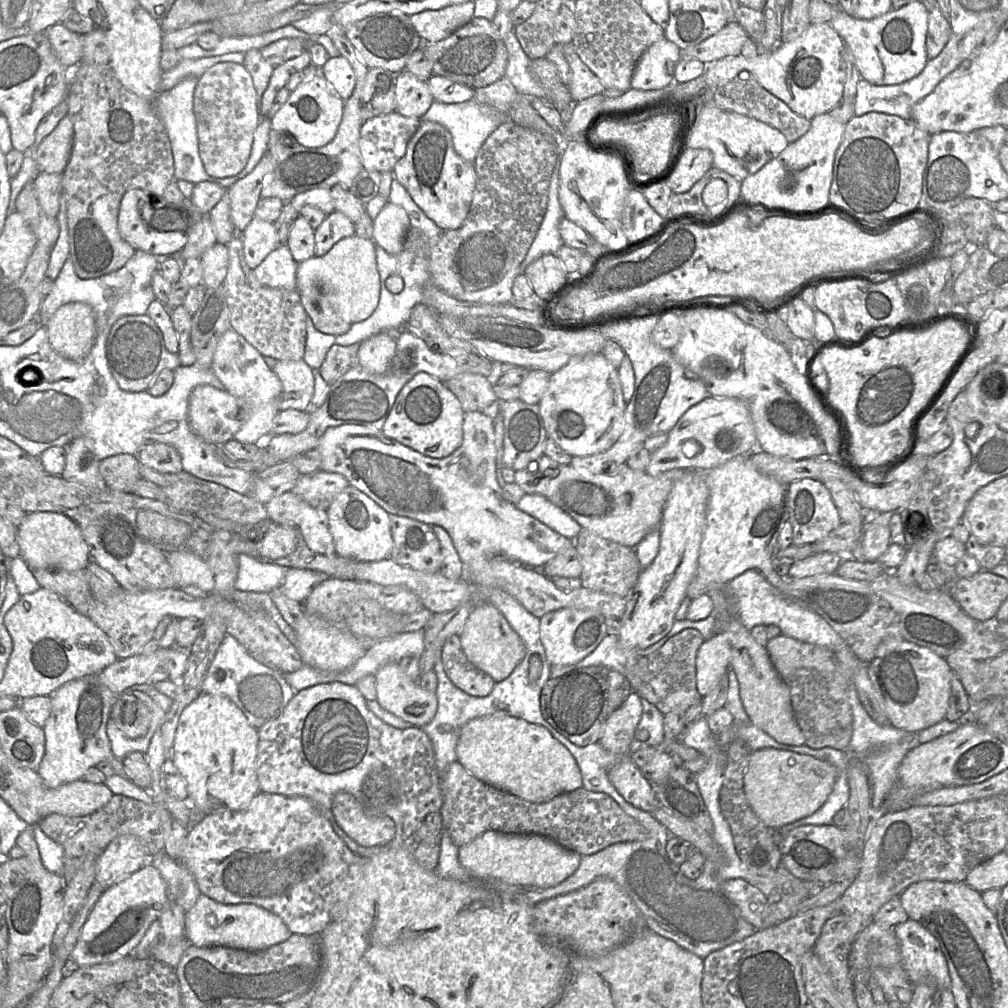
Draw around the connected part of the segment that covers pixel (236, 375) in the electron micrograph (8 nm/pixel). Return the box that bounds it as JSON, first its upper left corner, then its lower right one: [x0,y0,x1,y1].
[211,328,283,443]

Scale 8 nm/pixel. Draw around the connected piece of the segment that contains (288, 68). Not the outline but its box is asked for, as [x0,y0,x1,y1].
[260,51,312,115]

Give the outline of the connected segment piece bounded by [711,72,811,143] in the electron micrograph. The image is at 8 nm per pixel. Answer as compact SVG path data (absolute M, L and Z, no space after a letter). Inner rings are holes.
M741 72L727 84L711 90L712 101L718 107L755 118L778 129L792 143L808 132L811 120L808 120L795 112L782 100L767 91L754 77L748 72Z

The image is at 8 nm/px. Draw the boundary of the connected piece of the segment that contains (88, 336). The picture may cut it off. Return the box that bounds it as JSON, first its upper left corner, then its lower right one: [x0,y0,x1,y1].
[45,302,96,362]

